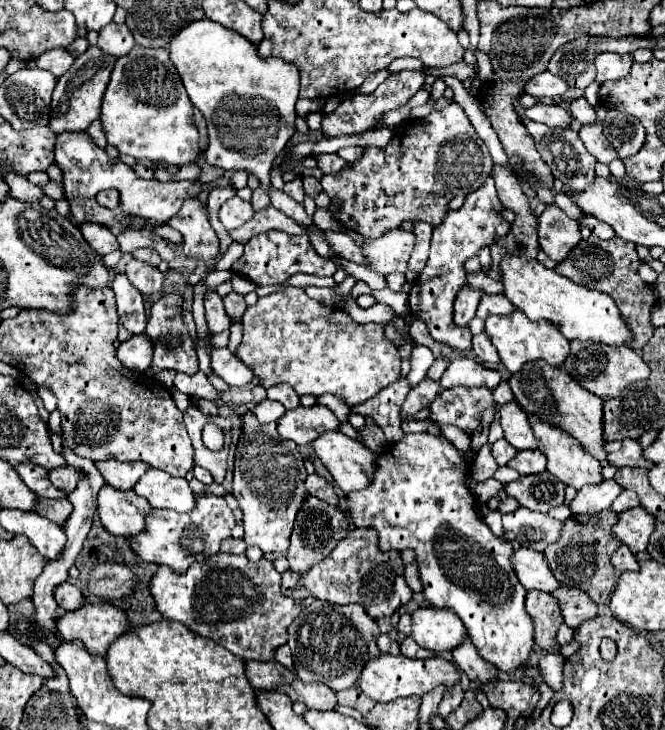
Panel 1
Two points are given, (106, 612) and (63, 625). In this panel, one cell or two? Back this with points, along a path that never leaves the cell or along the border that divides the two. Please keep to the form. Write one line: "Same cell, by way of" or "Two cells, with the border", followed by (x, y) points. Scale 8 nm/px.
Same cell, by way of (78, 616)

